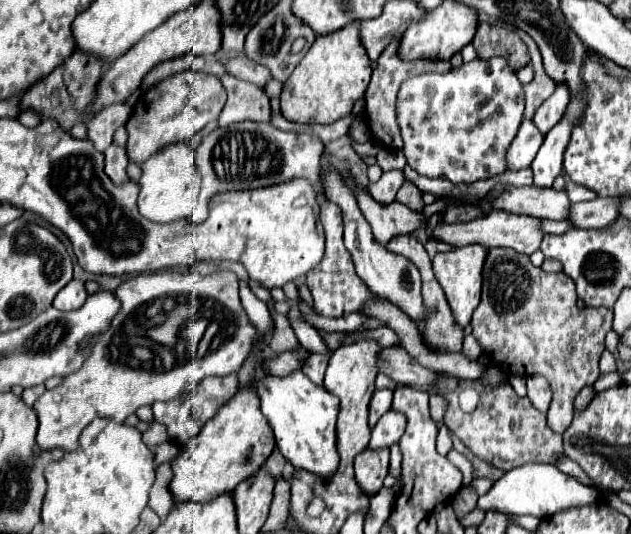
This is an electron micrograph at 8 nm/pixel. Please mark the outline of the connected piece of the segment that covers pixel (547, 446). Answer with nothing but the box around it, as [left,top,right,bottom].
[445,380,563,470]

